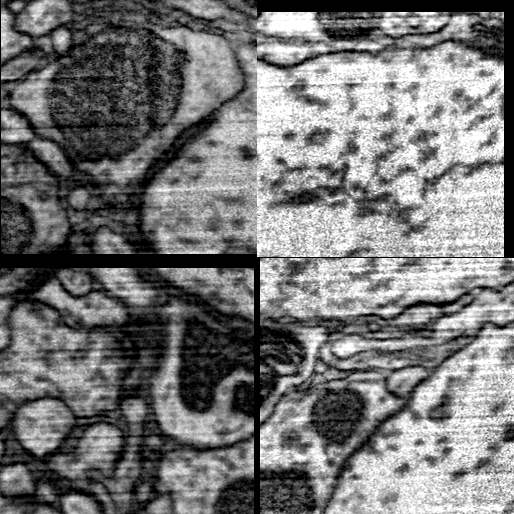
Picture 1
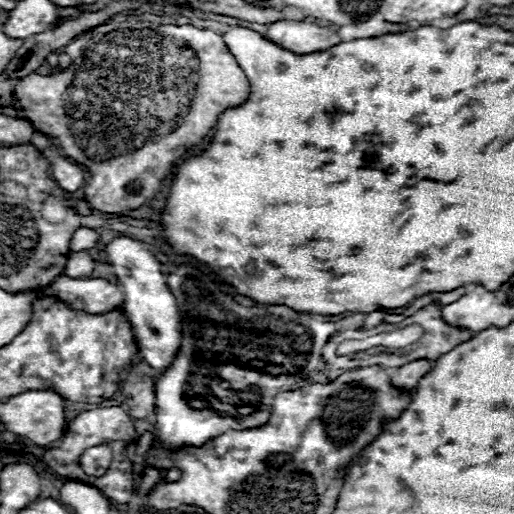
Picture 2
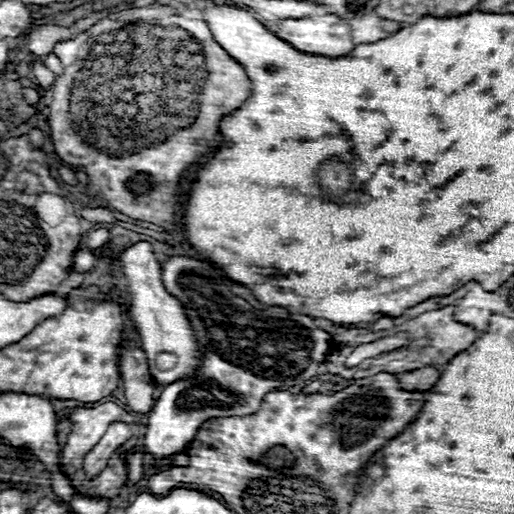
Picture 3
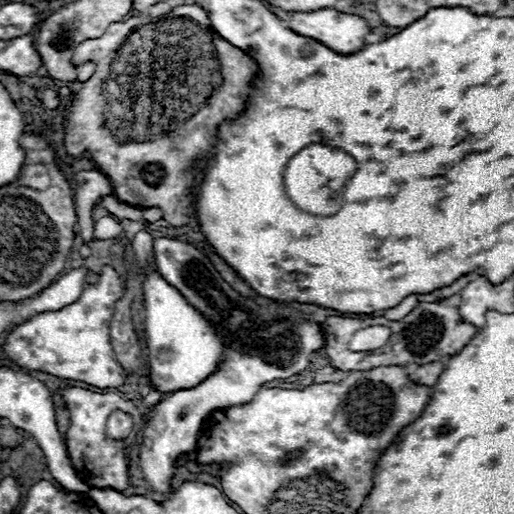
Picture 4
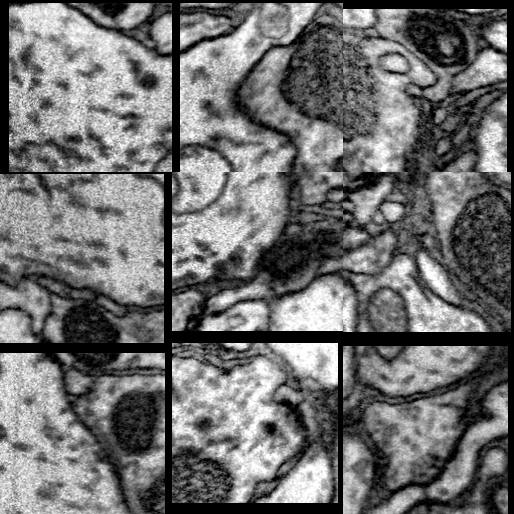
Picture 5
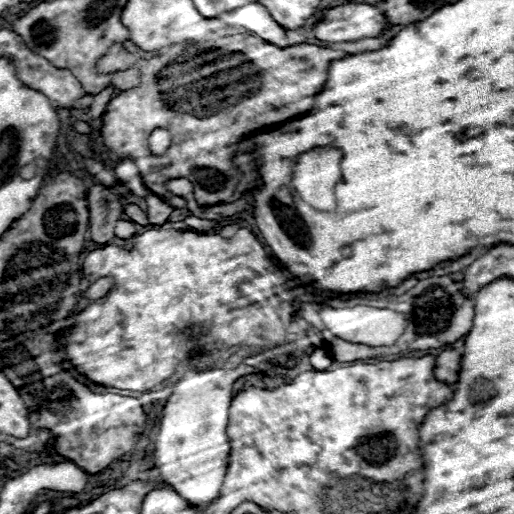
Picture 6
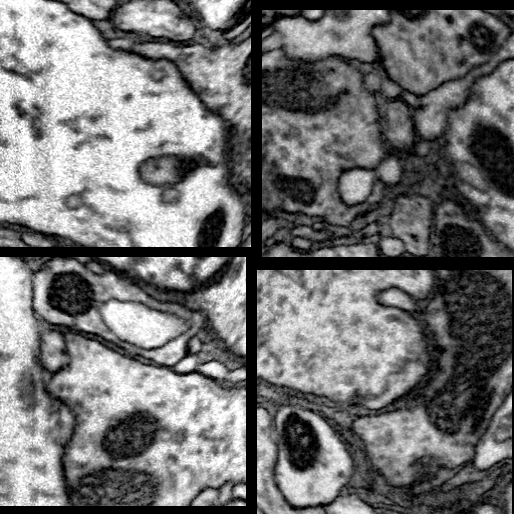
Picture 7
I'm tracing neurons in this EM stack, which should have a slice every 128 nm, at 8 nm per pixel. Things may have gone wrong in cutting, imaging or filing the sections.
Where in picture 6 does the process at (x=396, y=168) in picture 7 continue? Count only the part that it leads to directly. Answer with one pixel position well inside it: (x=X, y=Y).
(x=127, y=173)

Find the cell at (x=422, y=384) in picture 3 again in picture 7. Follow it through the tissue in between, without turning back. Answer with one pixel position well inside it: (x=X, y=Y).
(x=53, y=348)

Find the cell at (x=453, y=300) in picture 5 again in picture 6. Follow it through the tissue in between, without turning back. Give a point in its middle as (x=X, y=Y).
(x=99, y=289)

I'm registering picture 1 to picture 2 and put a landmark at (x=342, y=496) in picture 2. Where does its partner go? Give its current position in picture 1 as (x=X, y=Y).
(x=345, y=497)

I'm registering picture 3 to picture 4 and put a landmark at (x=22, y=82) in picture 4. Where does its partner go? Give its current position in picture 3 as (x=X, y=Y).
(x=4, y=86)

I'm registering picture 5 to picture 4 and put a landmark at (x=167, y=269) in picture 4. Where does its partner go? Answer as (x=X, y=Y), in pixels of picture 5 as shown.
(x=342, y=254)

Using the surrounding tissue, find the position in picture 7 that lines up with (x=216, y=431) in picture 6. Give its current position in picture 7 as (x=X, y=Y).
(x=284, y=447)

